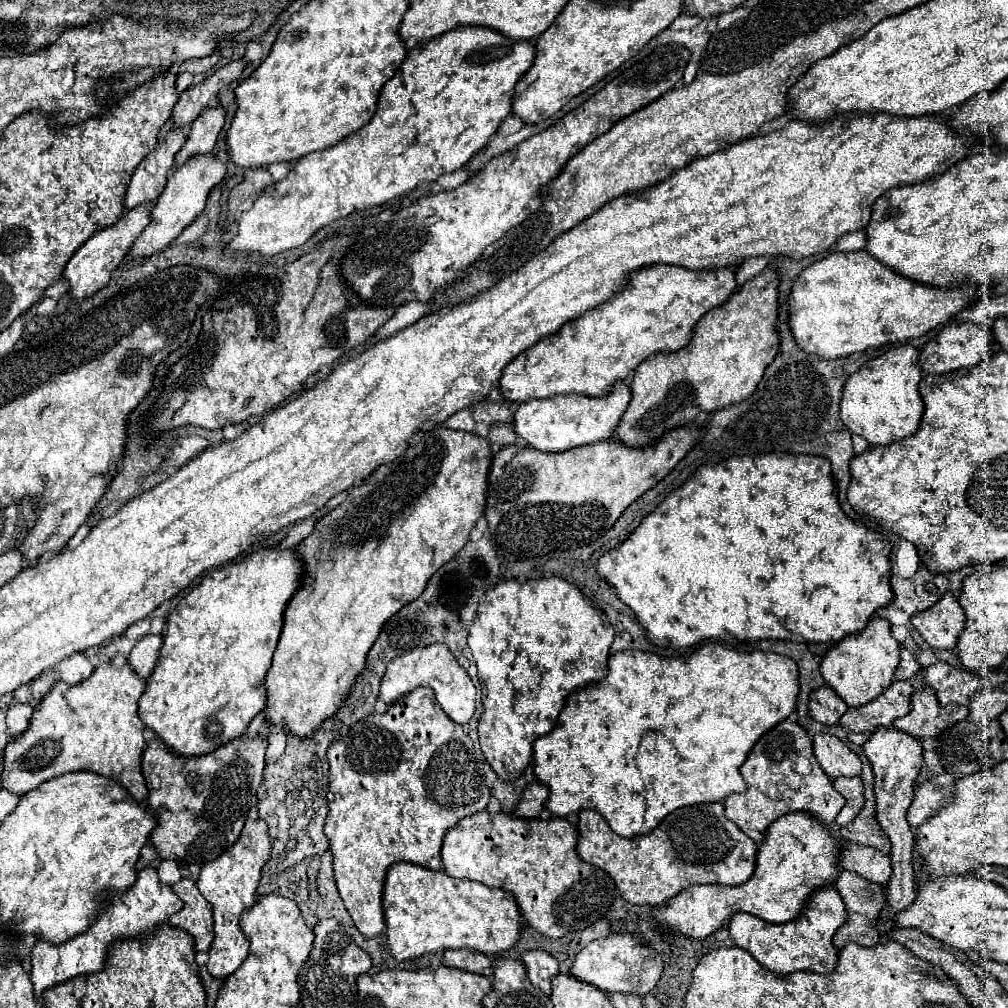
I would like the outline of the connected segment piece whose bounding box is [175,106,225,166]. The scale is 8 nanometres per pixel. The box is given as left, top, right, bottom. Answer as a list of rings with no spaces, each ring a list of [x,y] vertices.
[[[221,106],[205,108],[197,116],[197,120],[191,124],[187,140],[175,156],[175,166],[181,166],[195,156],[209,154],[213,150],[215,142],[217,142],[219,130],[223,128],[223,122],[225,122],[225,112],[223,112]]]

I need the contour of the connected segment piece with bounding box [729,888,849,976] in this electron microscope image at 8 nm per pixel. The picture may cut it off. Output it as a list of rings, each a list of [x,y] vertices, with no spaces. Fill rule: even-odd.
[[[829,888],[829,892],[813,894],[807,902],[807,908],[803,910],[803,916],[787,924],[769,924],[753,914],[737,912],[729,920],[729,934],[739,948],[751,952],[755,960],[759,960],[775,974],[785,976],[797,970],[829,974],[835,970],[839,960],[837,948],[833,946],[833,936],[847,922],[847,918],[849,914],[839,892],[835,888]]]

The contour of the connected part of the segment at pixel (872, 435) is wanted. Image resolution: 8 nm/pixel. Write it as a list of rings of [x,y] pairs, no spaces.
[[[901,344],[887,350],[883,356],[869,360],[855,374],[849,376],[841,398],[843,424],[863,436],[869,444],[891,444],[893,440],[911,436],[925,412],[923,398],[919,394],[919,382],[923,370],[919,366],[919,350],[911,344]]]

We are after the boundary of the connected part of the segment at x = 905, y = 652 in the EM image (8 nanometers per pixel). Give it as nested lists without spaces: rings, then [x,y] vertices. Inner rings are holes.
[[[901,648],[901,662],[899,662],[897,670],[895,670],[895,678],[897,680],[909,680],[919,670],[921,670],[921,664],[913,656],[913,652],[909,648]]]

